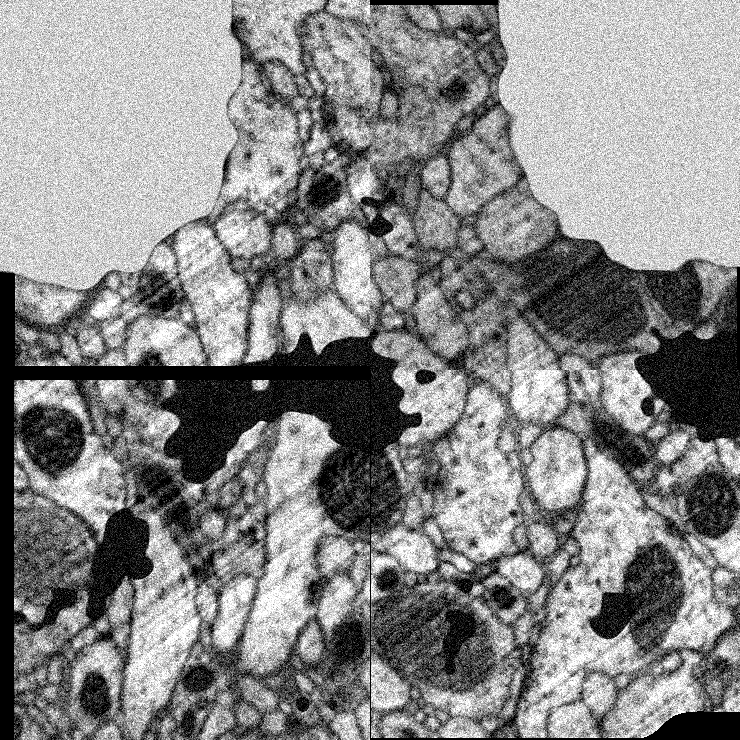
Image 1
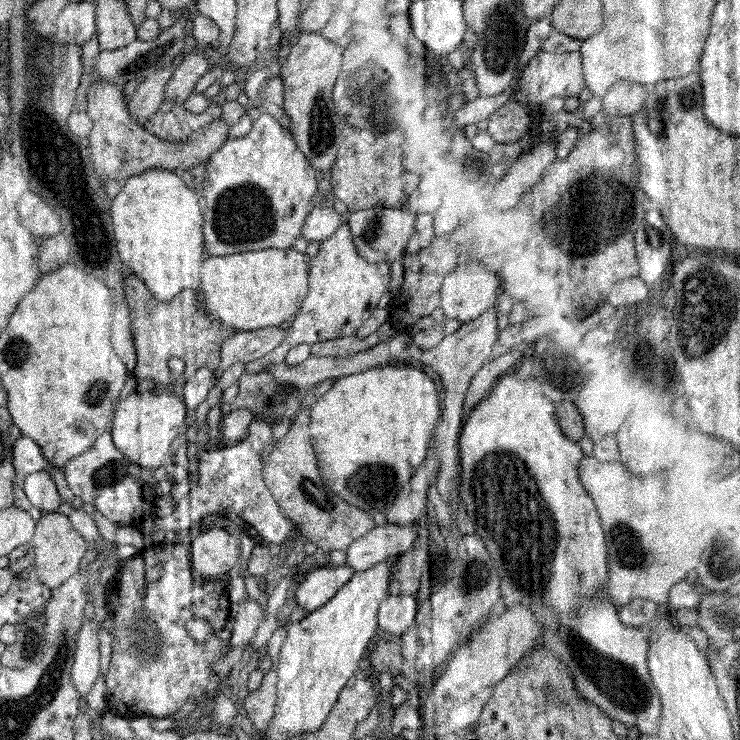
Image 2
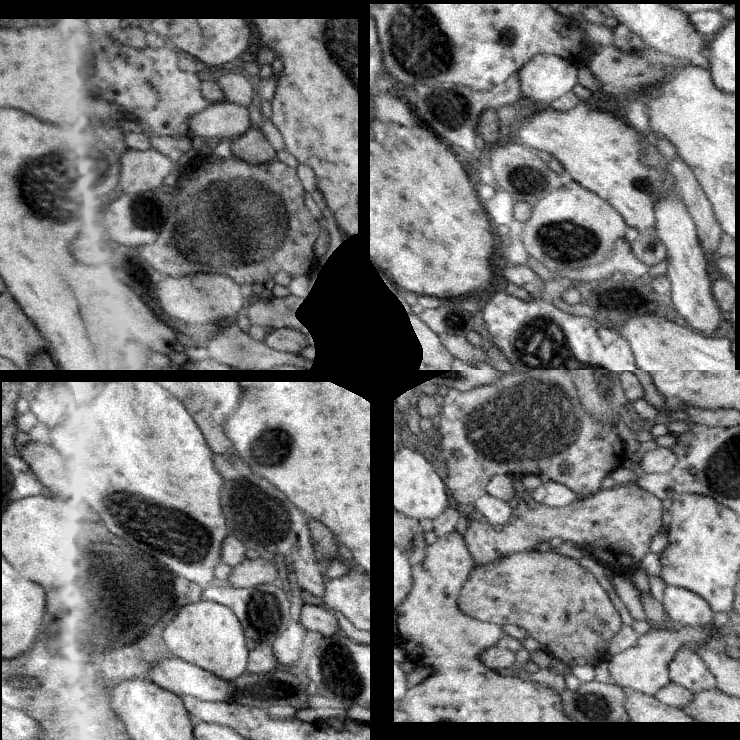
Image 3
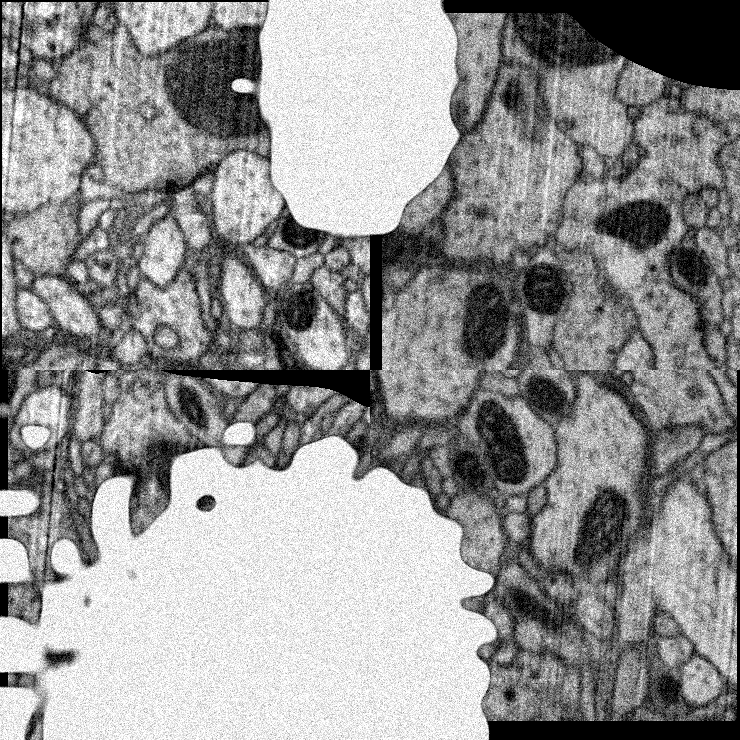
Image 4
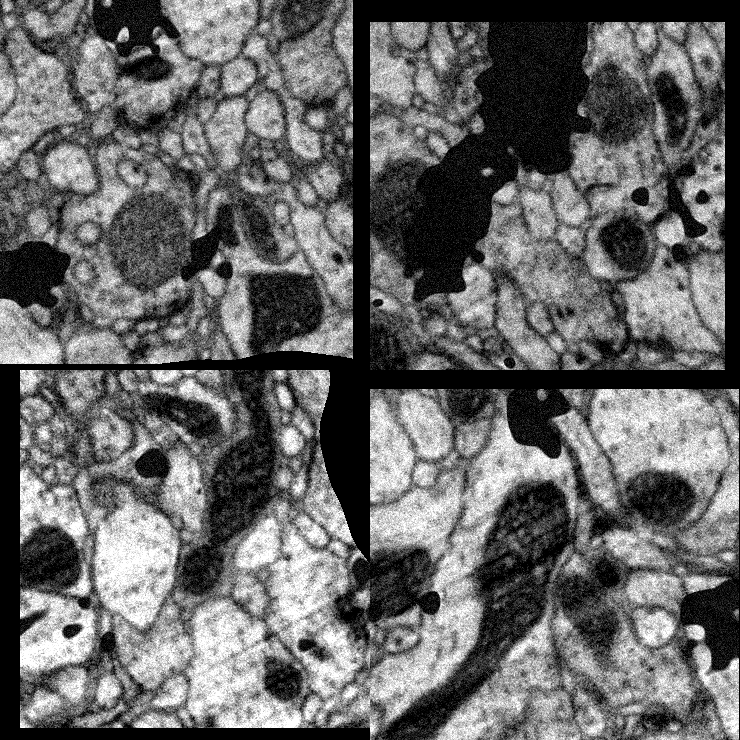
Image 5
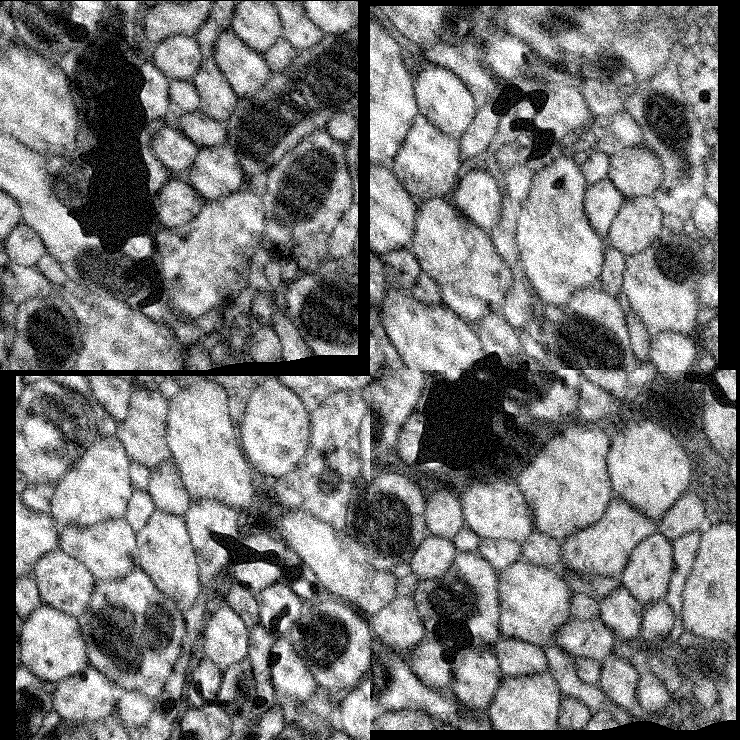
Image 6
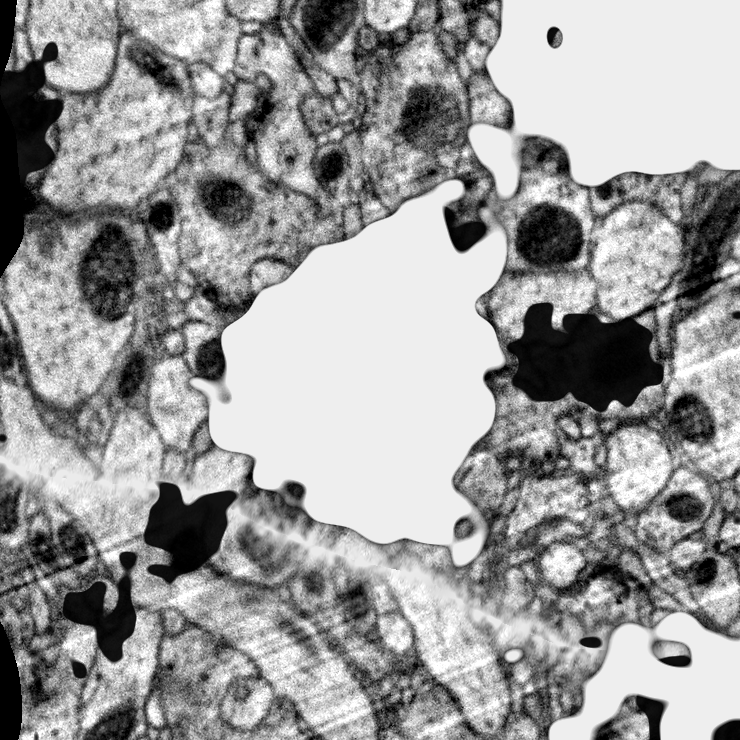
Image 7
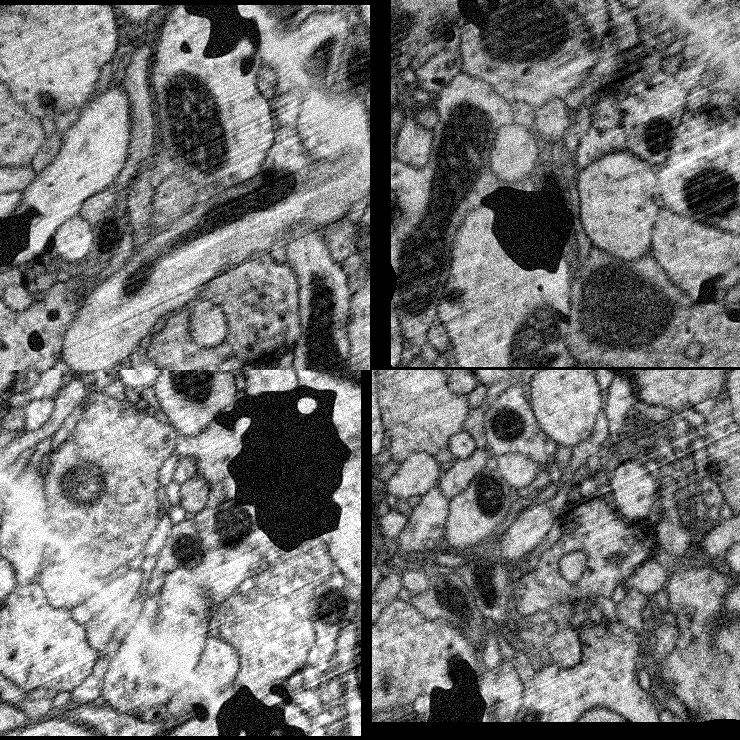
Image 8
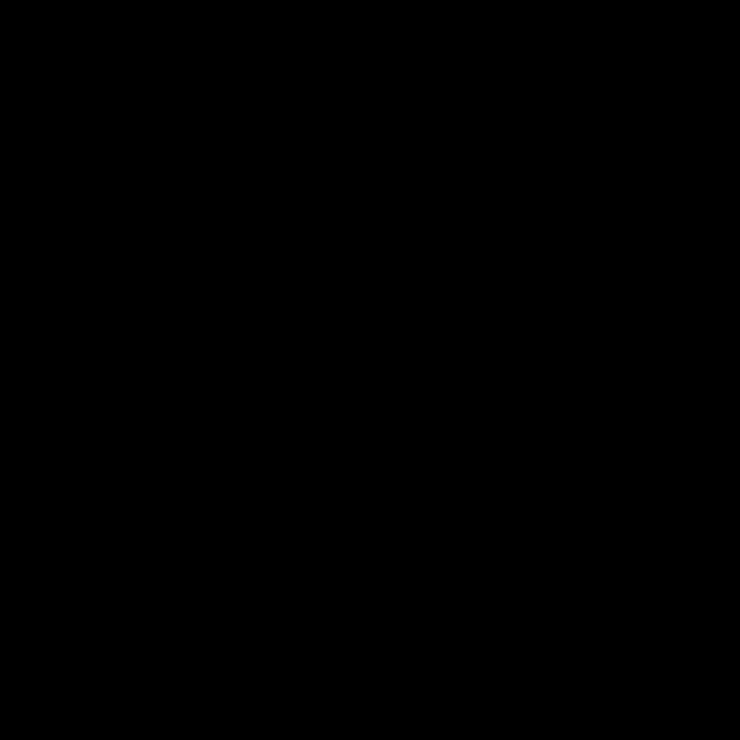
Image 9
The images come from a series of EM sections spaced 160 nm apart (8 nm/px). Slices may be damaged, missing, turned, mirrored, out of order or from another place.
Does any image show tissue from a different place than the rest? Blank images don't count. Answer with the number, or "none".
6

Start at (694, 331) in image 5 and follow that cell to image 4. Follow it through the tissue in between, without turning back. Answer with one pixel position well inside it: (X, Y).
(54, 26)

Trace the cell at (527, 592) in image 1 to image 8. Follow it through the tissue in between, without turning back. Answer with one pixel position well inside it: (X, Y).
(726, 533)

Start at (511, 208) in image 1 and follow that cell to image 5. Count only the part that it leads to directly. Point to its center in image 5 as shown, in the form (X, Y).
(35, 633)

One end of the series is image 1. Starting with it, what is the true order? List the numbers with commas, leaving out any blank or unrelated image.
1, 3, 4, 8, 7, 2, 5

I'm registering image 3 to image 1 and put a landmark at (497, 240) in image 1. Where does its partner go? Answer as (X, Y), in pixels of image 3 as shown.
(7, 638)

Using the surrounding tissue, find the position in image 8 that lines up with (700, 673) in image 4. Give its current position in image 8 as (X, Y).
(79, 229)

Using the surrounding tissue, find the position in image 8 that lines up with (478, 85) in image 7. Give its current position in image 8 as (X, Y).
(38, 440)

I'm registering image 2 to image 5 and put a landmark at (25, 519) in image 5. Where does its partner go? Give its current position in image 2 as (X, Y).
(261, 179)

